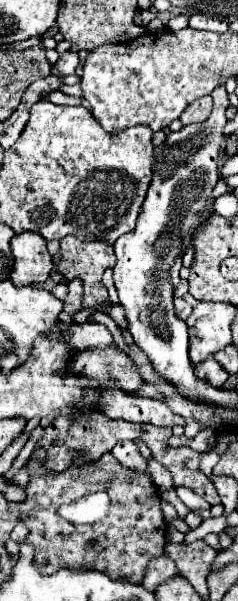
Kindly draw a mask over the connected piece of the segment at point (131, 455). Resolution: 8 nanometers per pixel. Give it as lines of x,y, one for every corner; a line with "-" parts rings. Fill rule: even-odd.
118,442
112,448
112,456
122,464
122,466
130,466
138,472
144,472
150,476
148,468
146,468
146,460
142,458
142,454
138,452
138,446
134,442

